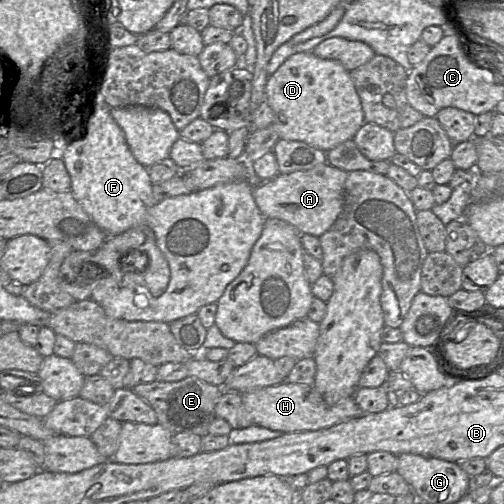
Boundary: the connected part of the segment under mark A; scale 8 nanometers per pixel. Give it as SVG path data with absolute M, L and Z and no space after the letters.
M329 163L309 170L279 174L253 188L255 202L266 218L277 218L293 225L300 233L316 237L326 233L344 207L344 184L348 172Z

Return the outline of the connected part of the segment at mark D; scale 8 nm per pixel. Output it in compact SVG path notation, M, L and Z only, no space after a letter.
M313 52L292 55L269 76L266 101L275 113L272 126L280 139L302 141L324 152L354 139L365 123L350 71L340 62L319 58Z

